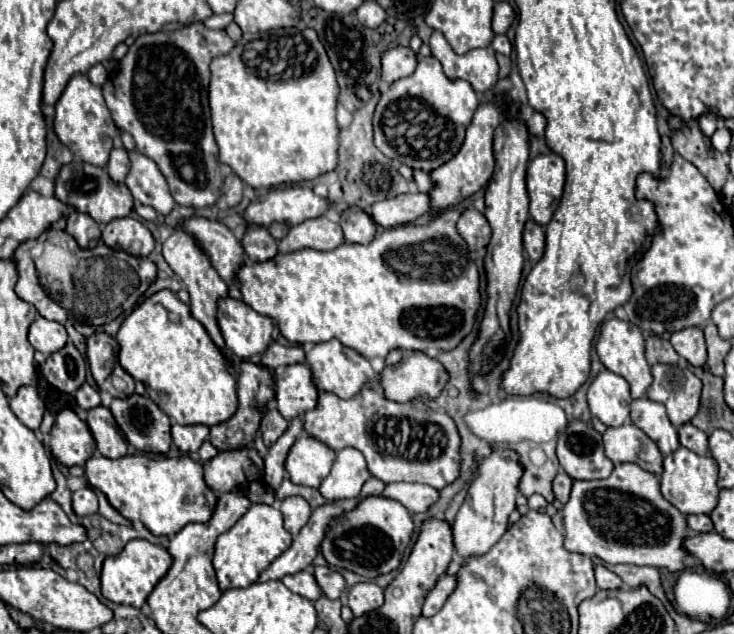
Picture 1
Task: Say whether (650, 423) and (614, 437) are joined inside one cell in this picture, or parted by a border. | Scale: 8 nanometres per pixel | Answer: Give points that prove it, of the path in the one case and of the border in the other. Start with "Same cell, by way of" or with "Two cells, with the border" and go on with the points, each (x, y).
Two cells, with the border (629, 422), (640, 428), (642, 432), (645, 432), (664, 455)

